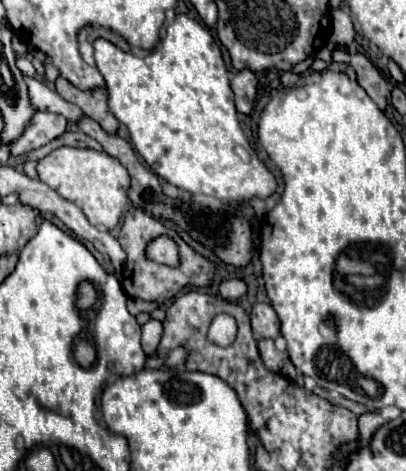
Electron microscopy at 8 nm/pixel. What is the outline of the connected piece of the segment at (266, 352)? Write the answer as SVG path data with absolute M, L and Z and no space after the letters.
M258 340L258 350L264 366L272 372L280 372L282 368L282 356L274 346L274 340Z

